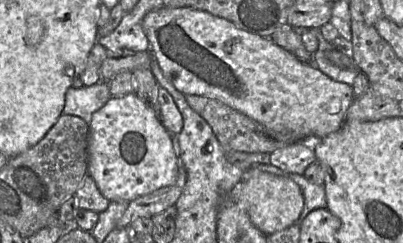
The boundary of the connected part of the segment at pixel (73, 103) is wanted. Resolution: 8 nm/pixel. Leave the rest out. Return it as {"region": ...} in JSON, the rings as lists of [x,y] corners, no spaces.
{"region":[[[101,79],[100,83],[80,89],[71,86],[65,94],[63,114],[78,116],[89,125],[92,114],[112,97],[107,85],[110,81]]]}

